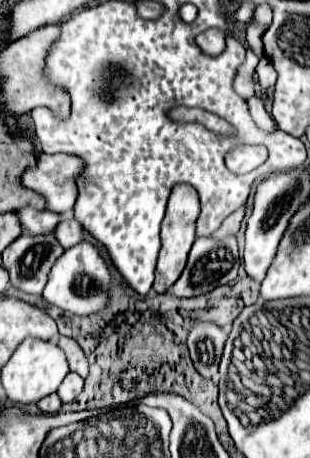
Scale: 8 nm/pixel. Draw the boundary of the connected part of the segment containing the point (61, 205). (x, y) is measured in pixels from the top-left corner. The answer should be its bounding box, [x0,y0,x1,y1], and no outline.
[22,154,82,216]

